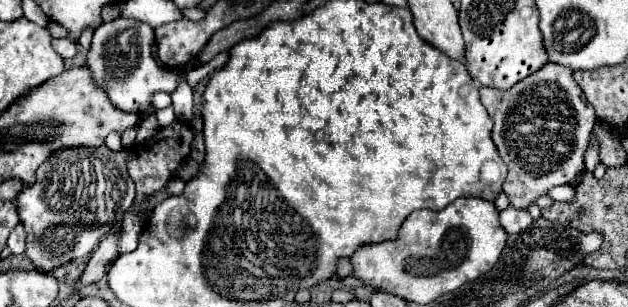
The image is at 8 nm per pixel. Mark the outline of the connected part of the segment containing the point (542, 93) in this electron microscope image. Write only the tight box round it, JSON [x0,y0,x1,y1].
[480,64,596,208]

